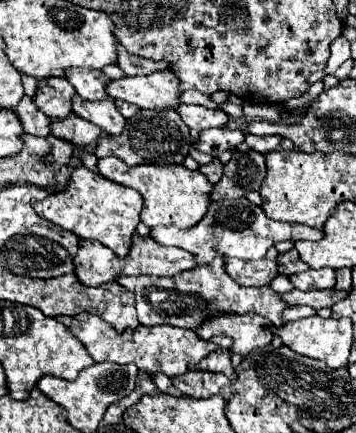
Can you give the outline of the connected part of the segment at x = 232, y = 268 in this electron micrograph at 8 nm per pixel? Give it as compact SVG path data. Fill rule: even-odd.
M271 247L265 257L257 261L243 261L243 259L227 259L227 273L245 287L263 287L269 285L277 273L277 255L279 251Z

